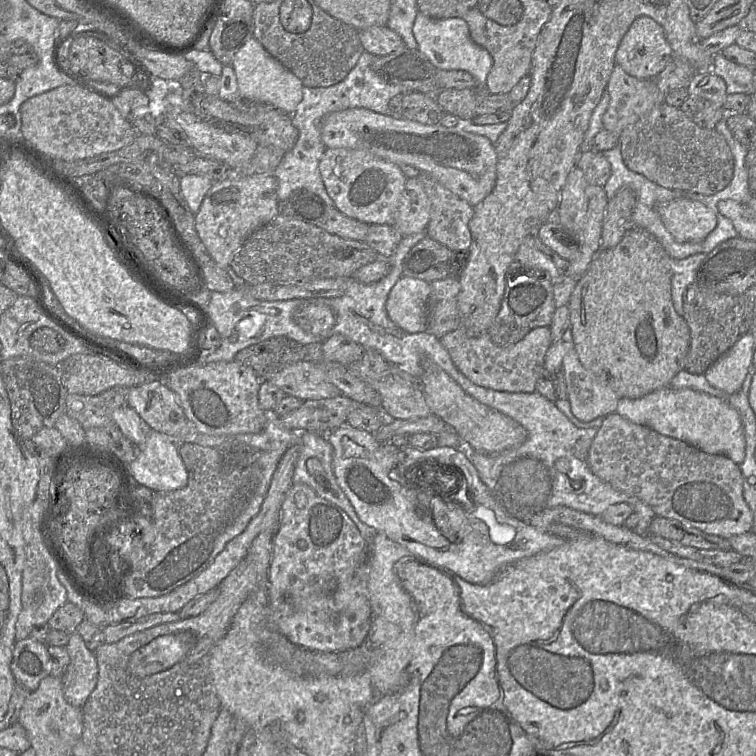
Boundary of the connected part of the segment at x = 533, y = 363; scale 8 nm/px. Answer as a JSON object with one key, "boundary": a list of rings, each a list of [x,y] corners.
{"boundary":[[[549,327],[532,329],[523,339],[508,346],[494,344],[488,332],[469,337],[463,328],[446,333],[439,339],[456,368],[476,385],[503,392],[536,391],[537,379],[544,371],[544,358],[552,344]]]}

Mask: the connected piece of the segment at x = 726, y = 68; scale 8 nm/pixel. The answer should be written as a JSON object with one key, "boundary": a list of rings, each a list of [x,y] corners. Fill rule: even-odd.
{"boundary":[[[721,52],[713,55],[711,71],[722,78],[728,94],[750,95],[753,91],[753,69],[731,62]]]}

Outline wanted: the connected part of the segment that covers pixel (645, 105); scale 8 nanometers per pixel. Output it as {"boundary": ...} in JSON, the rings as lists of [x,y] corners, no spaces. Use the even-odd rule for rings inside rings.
{"boundary":[[[615,65],[607,83],[606,91],[610,96],[610,103],[603,115],[603,129],[618,136],[629,125],[636,123],[654,107],[664,102],[666,95],[662,94],[654,80],[639,80],[628,75],[619,65]]]}

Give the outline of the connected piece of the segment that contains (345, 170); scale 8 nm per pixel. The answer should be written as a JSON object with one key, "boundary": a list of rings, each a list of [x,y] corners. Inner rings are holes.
{"boundary":[[[327,148],[319,162],[319,171],[327,193],[340,212],[368,225],[393,226],[407,182],[399,165],[378,158],[366,150]]]}

